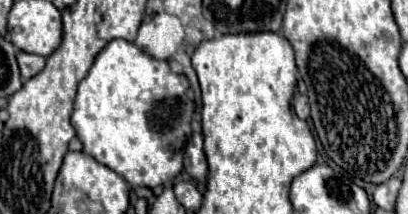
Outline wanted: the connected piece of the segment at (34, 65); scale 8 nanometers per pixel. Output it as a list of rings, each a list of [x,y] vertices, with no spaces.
[[[18,51],[16,53],[16,59],[18,59],[18,65],[20,65],[20,73],[22,73],[22,79],[30,79],[34,75],[38,75],[38,71],[42,71],[44,67],[44,57],[40,55],[34,55],[34,53],[26,53],[26,51]]]

